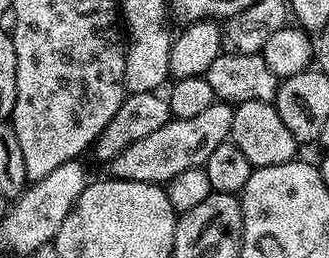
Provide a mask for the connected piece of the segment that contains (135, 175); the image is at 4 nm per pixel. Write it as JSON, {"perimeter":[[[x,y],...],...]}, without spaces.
{"perimeter":[[[216,100],[198,116],[189,116],[189,120],[172,118],[161,128],[157,128],[157,132],[149,132],[149,136],[129,144],[129,148],[125,148],[121,156],[117,156],[109,163],[110,177],[134,182],[166,184],[169,180],[173,180],[173,176],[189,172],[189,168],[206,167],[209,156],[213,156],[213,151],[230,139],[232,128],[232,103]]]}

